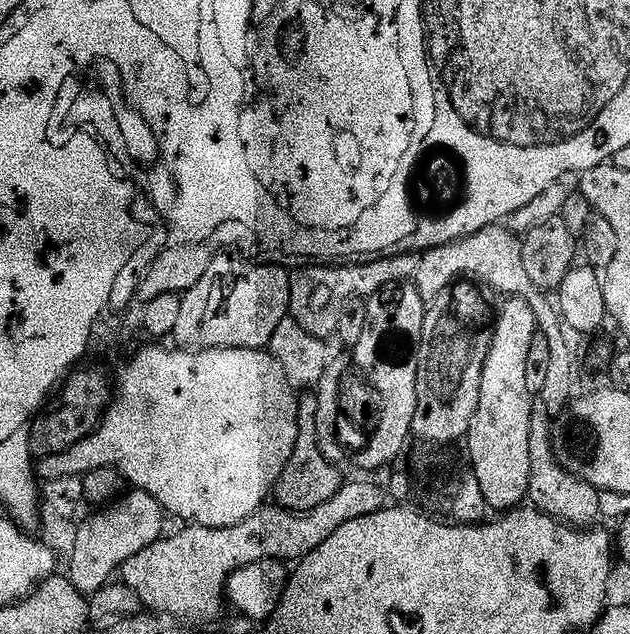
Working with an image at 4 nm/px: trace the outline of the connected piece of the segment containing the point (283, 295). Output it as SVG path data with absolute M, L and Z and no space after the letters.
M217 254L214 258L214 262L211 263L210 268L205 272L200 272L197 275L197 284L192 286L191 289L185 291L181 295L181 309L179 311L178 324L174 327L172 336L175 343L179 345L181 349L209 349L209 348L255 348L255 349L267 349L272 343L274 338L274 330L278 330L278 322L289 319L290 316L290 290L292 289L292 276L290 275L287 267L279 264L265 263L265 262L246 262L243 265L240 264L228 264L223 254Z

